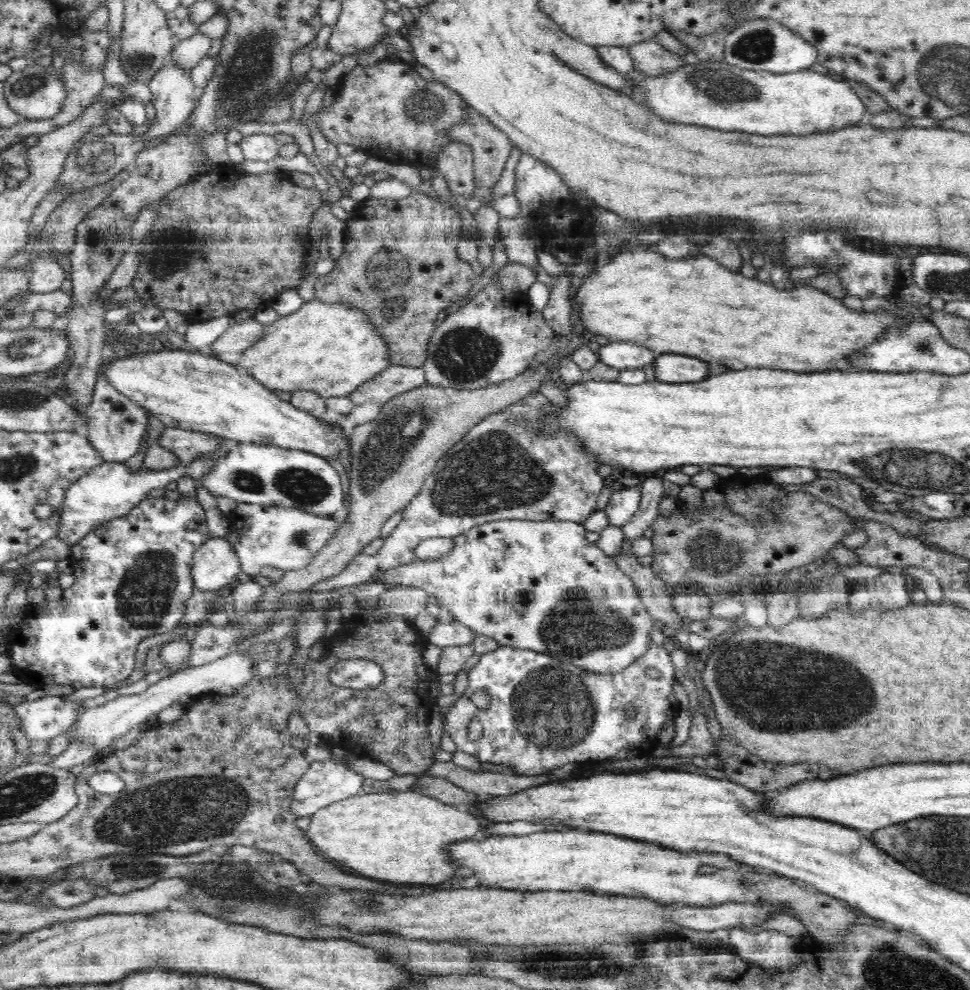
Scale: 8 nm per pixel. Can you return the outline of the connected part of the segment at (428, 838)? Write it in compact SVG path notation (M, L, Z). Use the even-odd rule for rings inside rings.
M415 790L405 792L390 791L382 793L362 793L352 795L321 808L312 816L312 822L308 825L306 836L313 848L326 854L326 860L342 862L348 868L360 872L366 878L376 880L388 880L388 882L400 882L400 884L426 884L426 882L440 882L450 880L456 876L456 870L448 866L448 858L444 862L444 854L440 852L444 840L466 840L480 836L482 825L478 818L465 811L465 808L452 807L443 804L435 798L424 796Z

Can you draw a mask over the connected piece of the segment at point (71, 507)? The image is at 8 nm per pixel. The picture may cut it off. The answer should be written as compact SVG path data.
M212 456L200 457L192 462L188 467L181 465L176 469L156 471L150 468L130 468L125 462L107 462L100 466L93 467L88 474L82 476L75 483L72 483L68 490L65 490L64 500L61 505L61 510L58 512L58 517L61 520L58 523L57 537L68 543L69 545L75 545L79 540L86 537L88 533L91 533L98 524L108 523L112 519L123 517L124 514L128 514L132 509L140 504L144 499L149 496L150 490L154 488L164 488L172 481L176 481L183 476L189 476L193 480L202 480L209 476L214 469L215 463L212 461Z

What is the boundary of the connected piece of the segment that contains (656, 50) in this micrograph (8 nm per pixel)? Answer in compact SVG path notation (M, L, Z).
M644 41L642 44L628 46L628 53L634 59L634 70L647 76L658 76L664 72L672 72L684 66L684 57L664 48L654 41Z

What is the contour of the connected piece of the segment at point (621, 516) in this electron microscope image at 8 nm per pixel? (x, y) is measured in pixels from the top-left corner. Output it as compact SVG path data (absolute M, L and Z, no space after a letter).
M618 487L609 499L605 508L609 524L612 526L624 526L639 509L641 503L641 487Z

